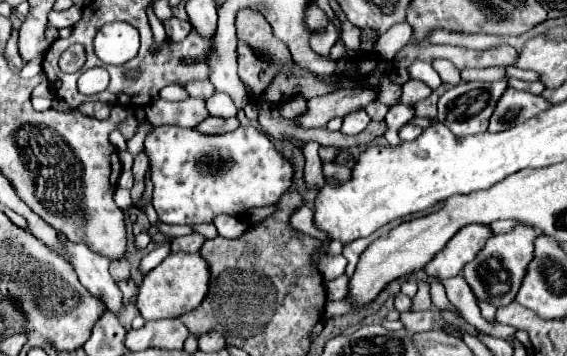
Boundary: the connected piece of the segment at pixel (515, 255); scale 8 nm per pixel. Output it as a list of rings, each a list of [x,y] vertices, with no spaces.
[[[519,225],[505,235],[493,235],[487,245],[477,253],[477,257],[465,265],[463,277],[469,283],[477,301],[491,303],[495,307],[505,307],[515,301],[515,295],[521,287],[521,279],[533,257],[533,241],[537,235],[539,233],[527,225]]]

